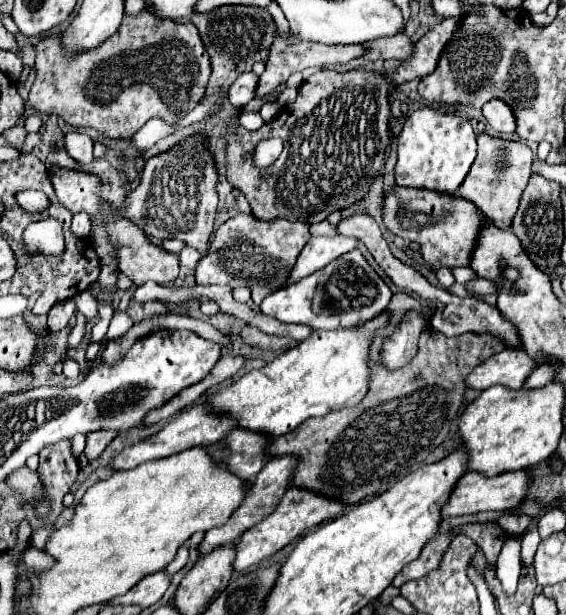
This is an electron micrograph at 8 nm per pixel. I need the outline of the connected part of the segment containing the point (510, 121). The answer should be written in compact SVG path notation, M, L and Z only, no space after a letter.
M490 99L482 107L482 113L494 131L498 131L498 133L514 133L516 131L516 117L506 101Z

